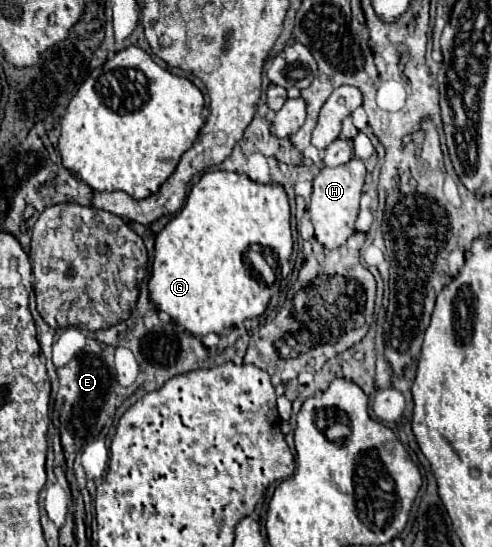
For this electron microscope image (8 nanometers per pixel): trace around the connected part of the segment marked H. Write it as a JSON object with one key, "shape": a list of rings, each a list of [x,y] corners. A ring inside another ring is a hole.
{"shape":[[[357,158],[337,168],[323,168],[313,180],[313,194],[309,202],[309,216],[315,226],[315,238],[325,248],[339,248],[355,234],[355,220],[359,214],[359,198],[365,184],[365,164]]]}

